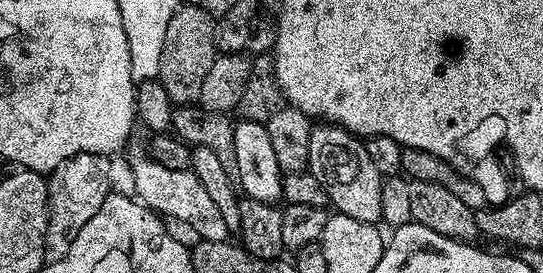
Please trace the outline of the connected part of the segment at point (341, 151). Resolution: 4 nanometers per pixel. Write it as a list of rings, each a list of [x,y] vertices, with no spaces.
[[[316,123],[309,131],[308,173],[321,184],[328,203],[340,214],[363,223],[382,219],[382,186],[384,175],[372,163],[362,139],[333,123]]]

